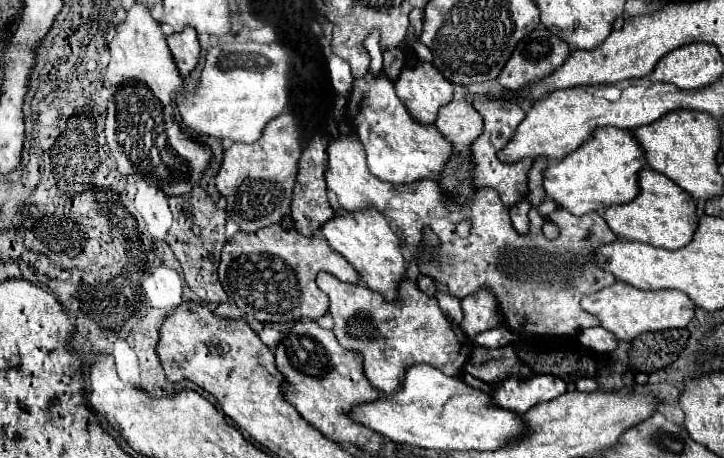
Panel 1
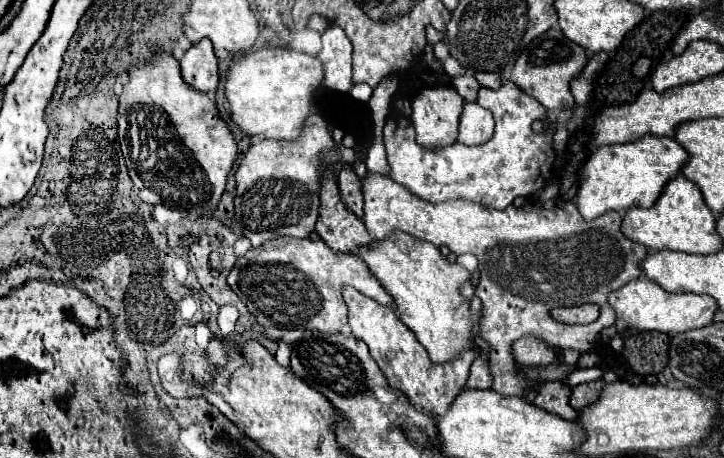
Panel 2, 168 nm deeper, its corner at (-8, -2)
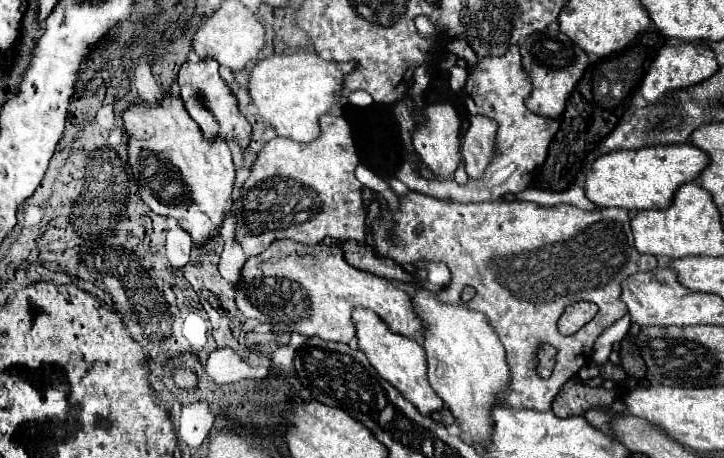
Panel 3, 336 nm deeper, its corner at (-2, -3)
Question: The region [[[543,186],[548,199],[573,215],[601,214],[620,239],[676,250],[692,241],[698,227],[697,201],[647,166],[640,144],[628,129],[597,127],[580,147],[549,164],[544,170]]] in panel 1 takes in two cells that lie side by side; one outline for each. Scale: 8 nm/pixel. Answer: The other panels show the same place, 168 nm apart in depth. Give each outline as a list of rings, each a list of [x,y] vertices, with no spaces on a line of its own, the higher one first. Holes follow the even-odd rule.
[[[597,127],[580,147],[549,164],[544,170],[543,186],[548,199],[573,215],[604,214],[611,205],[629,203],[636,197],[639,192],[638,172],[645,166],[644,152],[631,130]]]
[[[645,166],[638,172],[638,187],[639,192],[632,201],[611,205],[601,214],[614,235],[620,239],[669,250],[690,243],[699,222],[696,214],[697,201],[674,181],[650,166]]]

